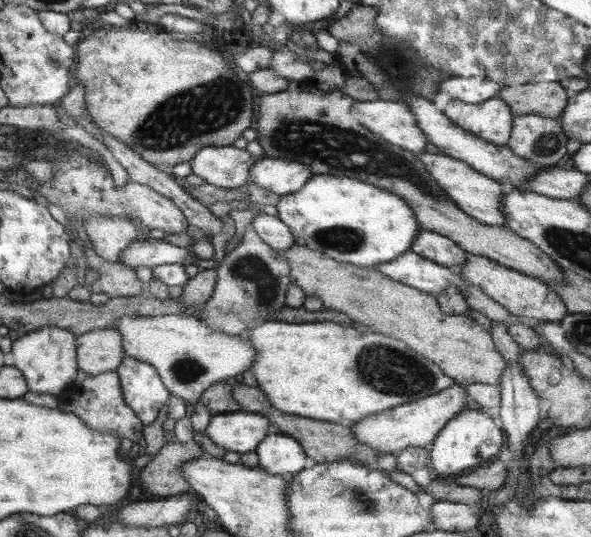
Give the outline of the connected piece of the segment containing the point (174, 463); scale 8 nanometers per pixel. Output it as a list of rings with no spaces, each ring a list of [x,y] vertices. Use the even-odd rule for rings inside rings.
[[[176,440],[166,442],[139,472],[139,485],[163,498],[179,495],[190,487],[180,473],[181,464],[199,456],[204,456],[199,446],[181,444]]]

